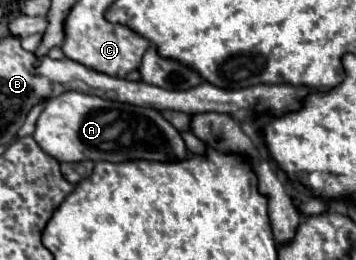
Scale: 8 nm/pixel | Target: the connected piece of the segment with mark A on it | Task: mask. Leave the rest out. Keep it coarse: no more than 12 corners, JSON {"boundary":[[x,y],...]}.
{"boundary":[[80,91],[48,101],[36,143],[58,161],[186,159],[156,111]]}

